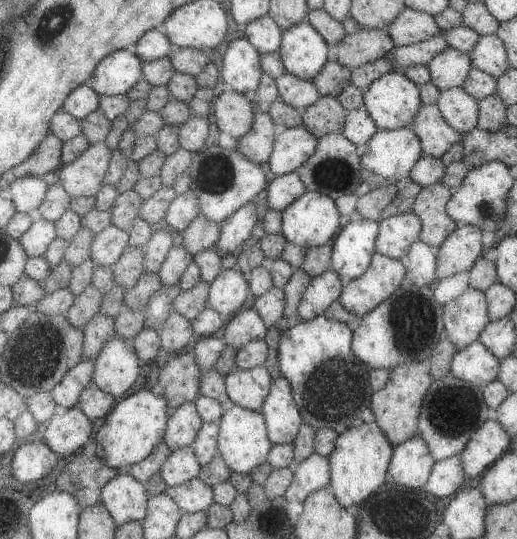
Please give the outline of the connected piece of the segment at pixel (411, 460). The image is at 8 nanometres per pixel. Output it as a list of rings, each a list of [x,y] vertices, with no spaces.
[[[415,434],[405,442],[393,447],[384,480],[420,489],[434,464],[435,460],[429,454],[424,440]]]

